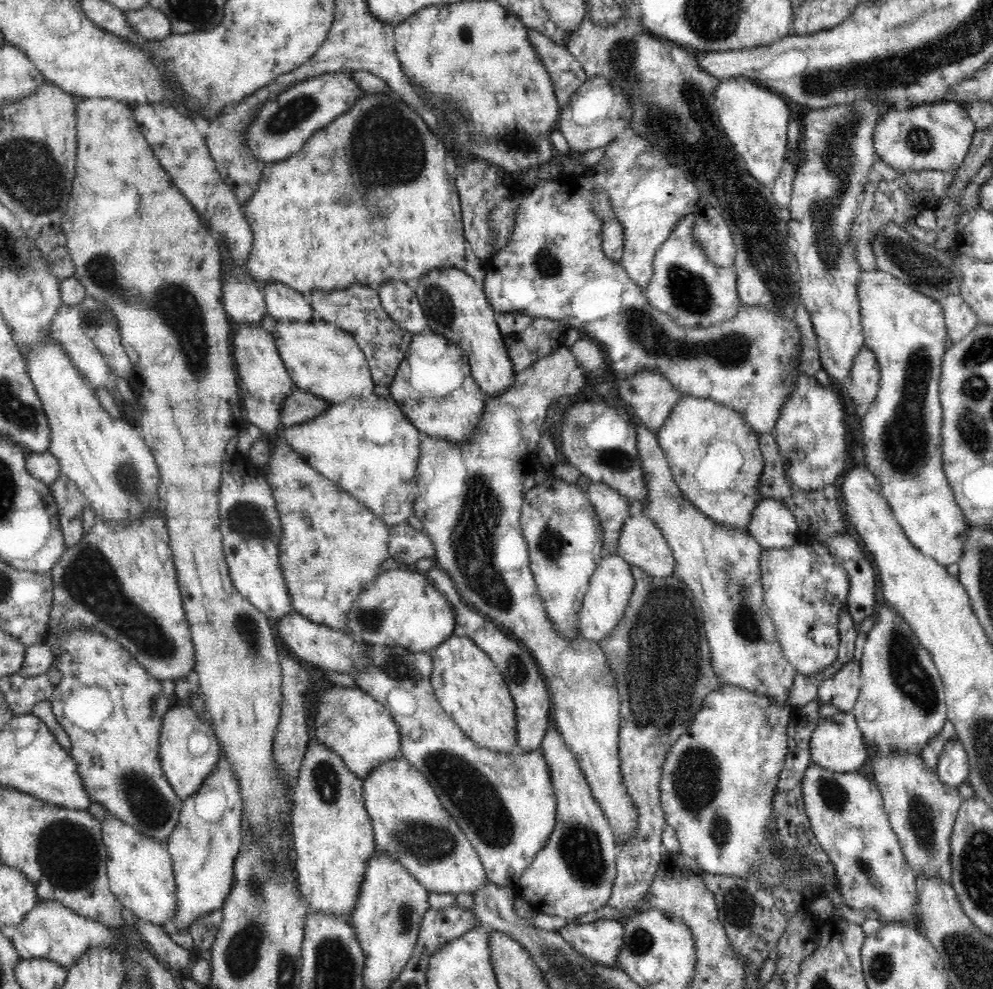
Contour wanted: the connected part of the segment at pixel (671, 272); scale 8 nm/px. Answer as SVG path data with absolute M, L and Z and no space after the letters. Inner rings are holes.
M686 214L666 242L658 248L653 260L653 276L645 288L648 302L660 312L670 315L683 327L711 327L736 316L741 307L737 290L737 272L719 268L709 261L694 238L695 214Z

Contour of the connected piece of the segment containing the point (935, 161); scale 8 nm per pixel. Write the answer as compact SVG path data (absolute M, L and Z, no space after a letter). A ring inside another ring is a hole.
M954 101L902 106L882 114L874 132L874 147L877 156L898 172L936 170L954 173L968 155L976 132L966 110Z

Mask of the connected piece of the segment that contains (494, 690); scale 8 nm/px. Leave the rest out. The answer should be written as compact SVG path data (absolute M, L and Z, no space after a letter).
M454 632L433 651L434 668L430 680L436 698L464 734L478 746L512 754L518 749L516 705L510 689L494 661L474 641Z

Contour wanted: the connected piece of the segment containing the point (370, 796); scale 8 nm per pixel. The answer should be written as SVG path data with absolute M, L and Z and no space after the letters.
M404 758L382 762L380 766L376 764L372 768L372 772L364 778L364 803L372 819L376 850L394 855L430 893L442 892L456 896L470 892L473 895L480 886L490 881L474 845L460 829L456 819L440 803L434 787Z

